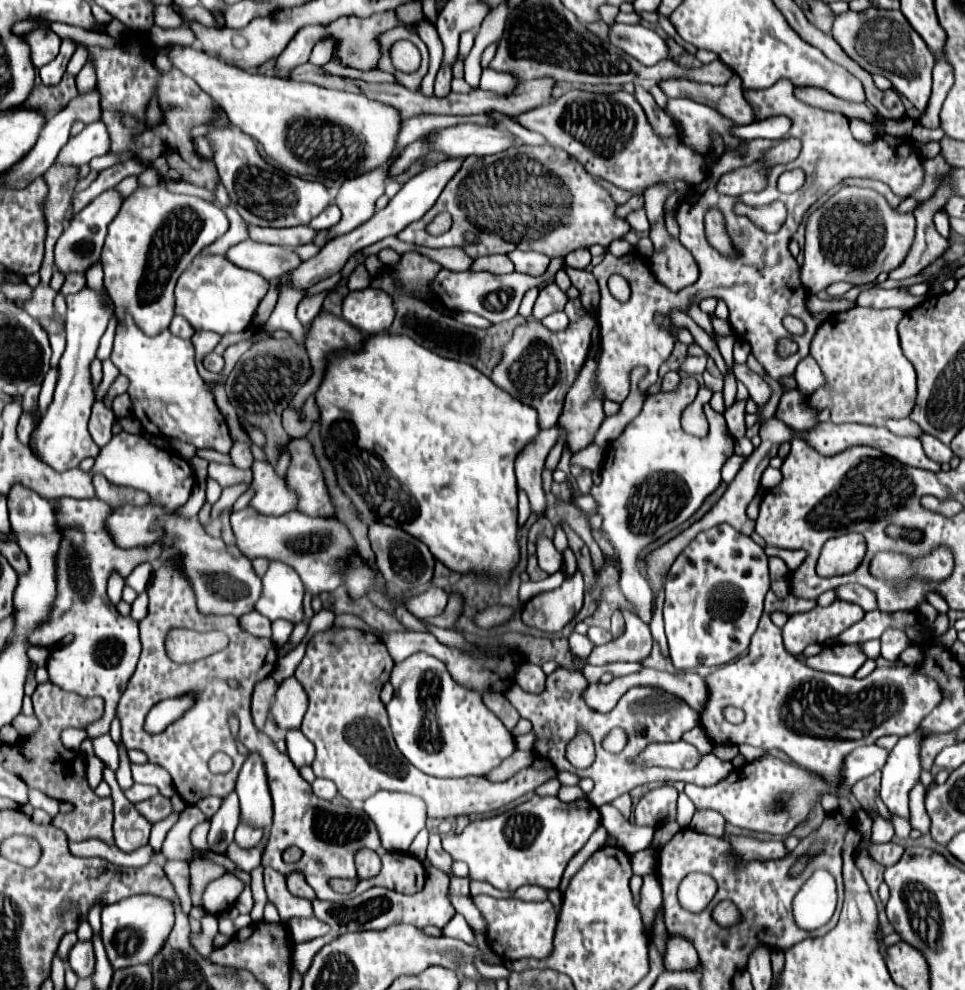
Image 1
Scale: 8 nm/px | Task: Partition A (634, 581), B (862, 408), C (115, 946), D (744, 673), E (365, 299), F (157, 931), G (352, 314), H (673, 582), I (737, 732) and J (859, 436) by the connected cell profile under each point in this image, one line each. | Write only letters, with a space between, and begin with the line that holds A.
A
B
C F
D I
E G
H
J

